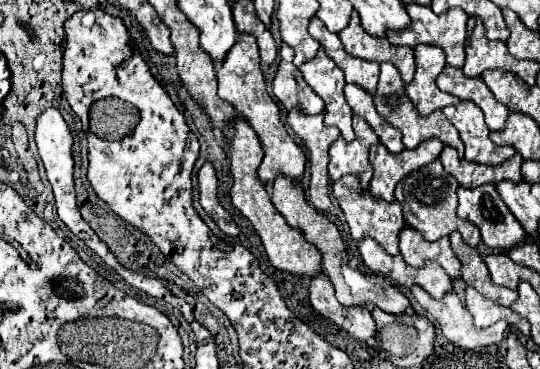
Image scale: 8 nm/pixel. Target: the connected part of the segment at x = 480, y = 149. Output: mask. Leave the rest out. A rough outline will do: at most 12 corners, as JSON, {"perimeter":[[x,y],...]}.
{"perimeter":[[473,102],[443,114],[465,144],[465,160],[497,166],[515,154],[495,146]]}

